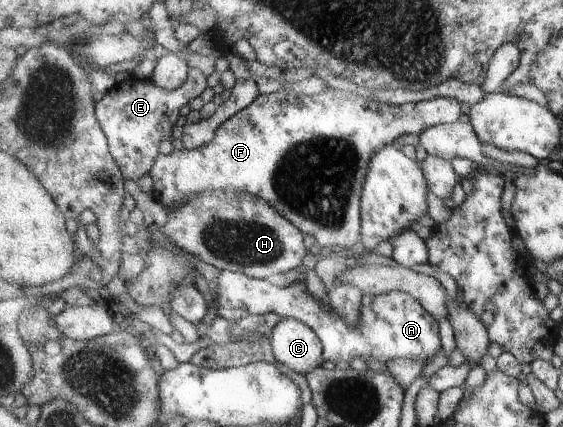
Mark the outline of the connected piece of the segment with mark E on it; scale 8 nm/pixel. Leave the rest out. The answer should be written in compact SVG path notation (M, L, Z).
M192 69L184 86L176 90L166 90L150 79L142 81L134 76L124 76L121 82L109 89L96 103L97 119L108 136L112 156L119 164L124 179L136 181L145 174L150 175L156 159L160 157L161 142L172 139L171 130L181 118L179 110L205 92L208 87L207 78L201 70Z

